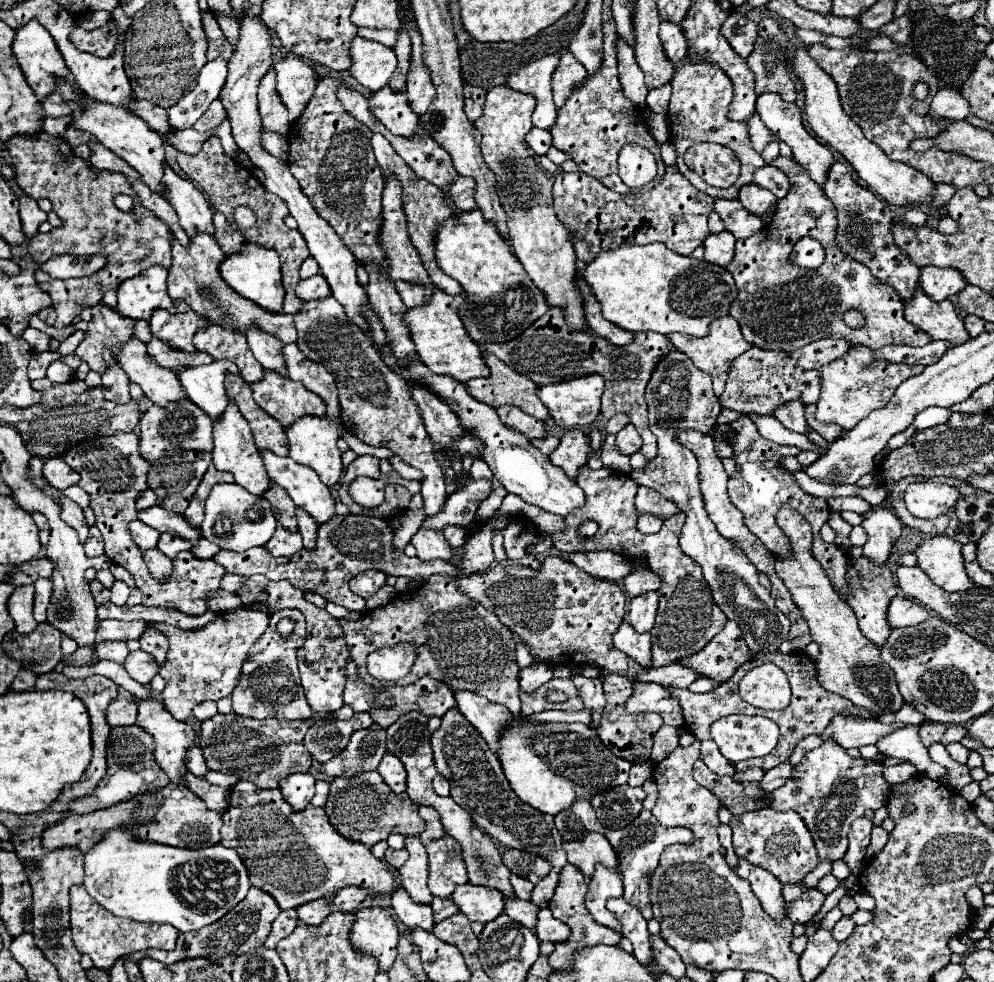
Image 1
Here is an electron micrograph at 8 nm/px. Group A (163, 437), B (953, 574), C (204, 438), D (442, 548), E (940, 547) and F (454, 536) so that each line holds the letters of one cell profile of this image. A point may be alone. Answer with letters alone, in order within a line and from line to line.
A C
B E
D
F

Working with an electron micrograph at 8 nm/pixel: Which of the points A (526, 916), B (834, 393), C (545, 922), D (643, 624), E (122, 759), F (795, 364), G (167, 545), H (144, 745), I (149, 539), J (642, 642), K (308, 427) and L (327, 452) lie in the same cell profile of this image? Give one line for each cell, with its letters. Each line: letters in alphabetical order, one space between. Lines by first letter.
A
B
C
D
E H
F
G
I
J
K L

